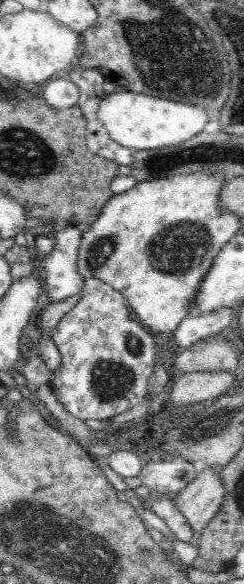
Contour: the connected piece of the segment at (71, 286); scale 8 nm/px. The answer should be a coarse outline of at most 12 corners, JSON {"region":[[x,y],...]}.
{"region":[[67,223],[43,260],[50,303],[80,295],[82,227]]}

